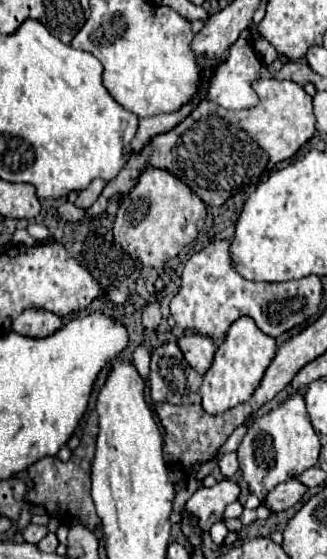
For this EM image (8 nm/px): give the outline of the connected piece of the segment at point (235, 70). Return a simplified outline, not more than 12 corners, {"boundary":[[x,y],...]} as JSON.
{"boundary":[[239,38],[215,70],[205,98],[227,110],[257,100],[261,58]]}

